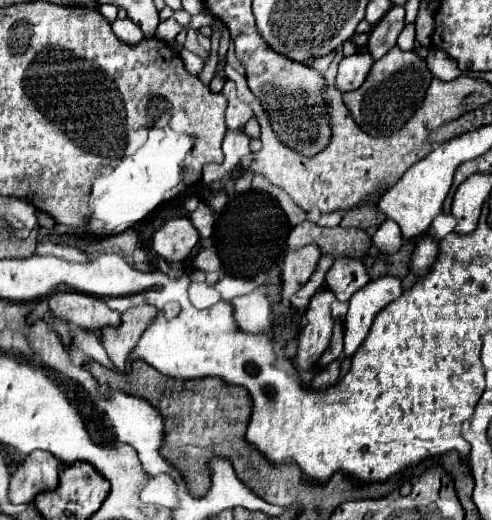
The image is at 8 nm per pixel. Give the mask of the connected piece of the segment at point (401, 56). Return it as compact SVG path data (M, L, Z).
M395 45L385 57L373 63L369 77L359 89L347 91L343 95L343 101L363 131L367 131L369 135L393 135L421 107L431 79L433 75L427 69L425 59L421 59L417 51L401 51Z

